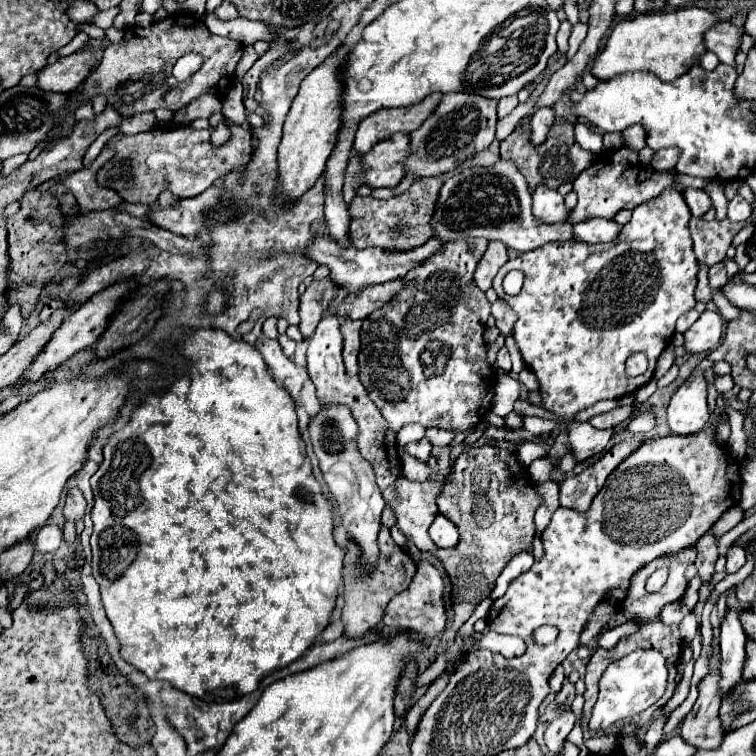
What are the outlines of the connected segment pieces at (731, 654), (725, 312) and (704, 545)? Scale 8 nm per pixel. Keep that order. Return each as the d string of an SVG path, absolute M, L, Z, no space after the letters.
M728 610L726 620L720 624L720 698L728 696L728 692L742 680L742 664L744 664L744 644L746 634L738 620L738 610Z
M720 290L712 292L712 300L714 300L714 304L716 304L716 308L718 308L720 316L722 316L726 322L734 320L734 318L740 314L738 306L734 306L732 302L728 302L728 300L726 300L726 296L724 296L724 294L720 294Z
M706 532L698 542L696 542L696 550L698 550L698 558L696 558L696 568L698 568L698 576L704 584L712 582L714 576L714 564L718 560L718 548L716 548L716 538Z

